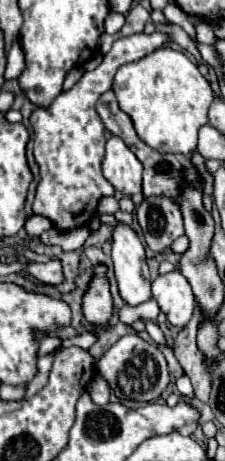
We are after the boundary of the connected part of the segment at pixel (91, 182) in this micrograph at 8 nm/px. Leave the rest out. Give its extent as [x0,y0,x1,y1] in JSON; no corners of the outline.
[30,31,168,231]

